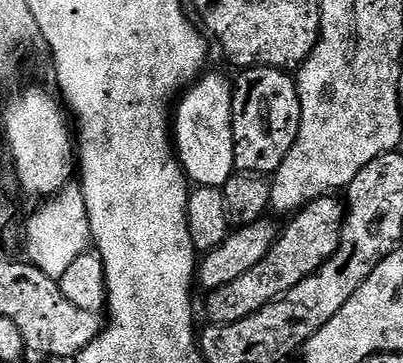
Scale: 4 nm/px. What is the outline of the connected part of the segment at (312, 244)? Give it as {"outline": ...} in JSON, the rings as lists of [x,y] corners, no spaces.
{"outline":[[[322,197],[313,200],[307,207],[302,207],[300,211],[292,216],[293,219],[278,234],[276,243],[243,277],[235,277],[231,285],[223,285],[218,291],[208,292],[209,300],[205,303],[205,311],[209,314],[209,323],[234,323],[259,309],[263,309],[267,304],[274,303],[282,295],[287,294],[299,281],[311,277],[319,268],[330,259],[339,249],[341,240],[341,224],[343,222],[342,204],[336,203],[336,198]]]}

